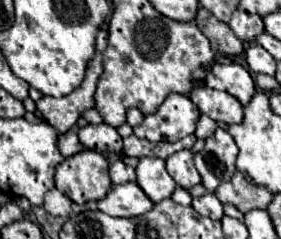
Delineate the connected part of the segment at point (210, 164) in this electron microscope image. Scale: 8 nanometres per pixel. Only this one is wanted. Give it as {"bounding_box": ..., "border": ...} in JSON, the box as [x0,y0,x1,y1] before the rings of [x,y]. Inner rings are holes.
{"bounding_box":[196,128,238,192],"border":[[[218,128],[214,136],[206,138],[206,146],[196,154],[196,170],[202,176],[202,184],[208,192],[214,192],[222,182],[228,182],[236,172],[238,146],[234,138]]]}

